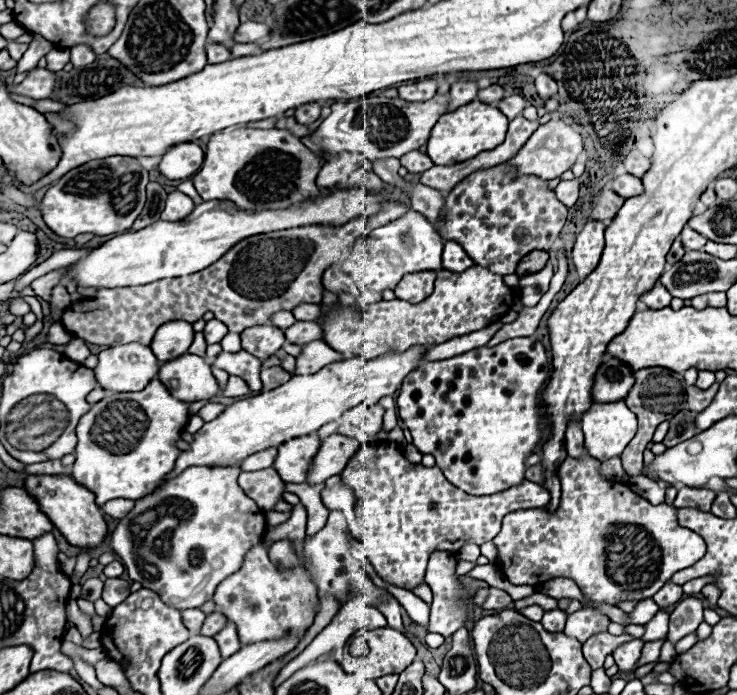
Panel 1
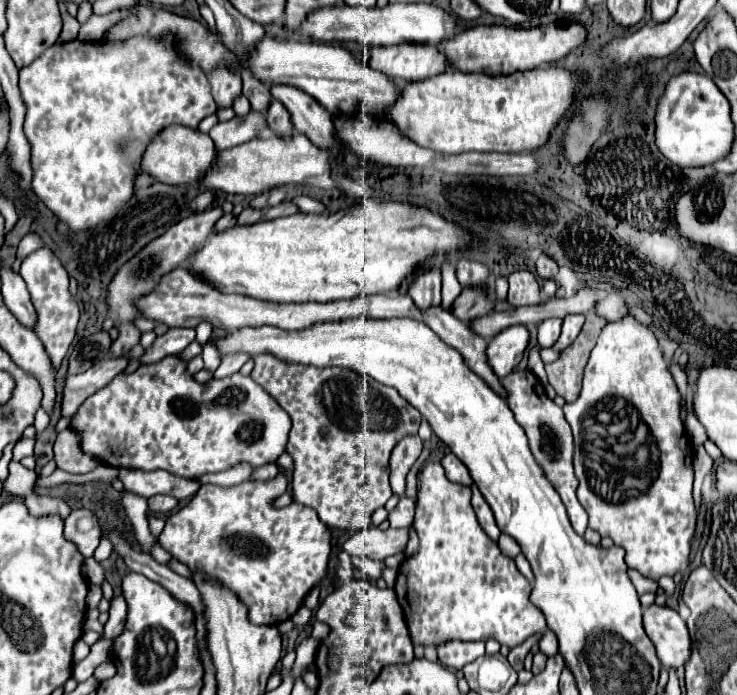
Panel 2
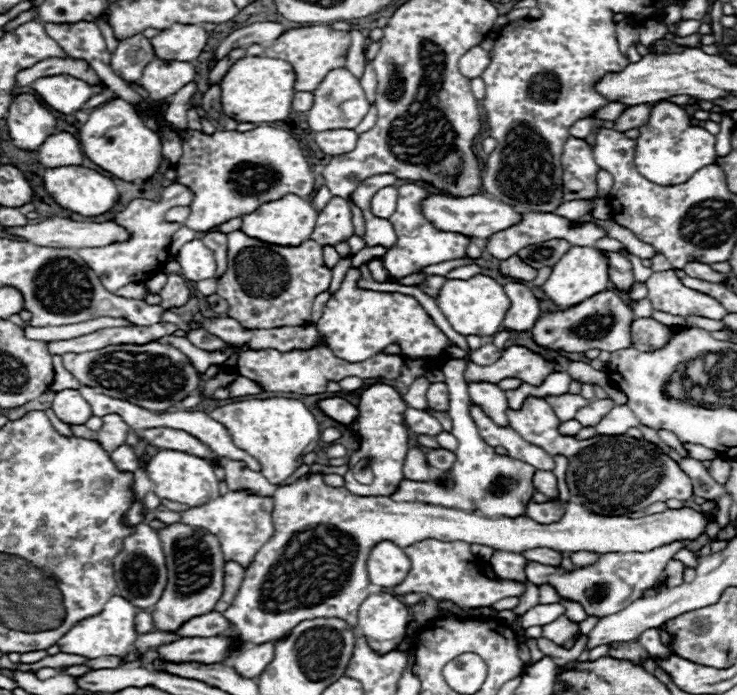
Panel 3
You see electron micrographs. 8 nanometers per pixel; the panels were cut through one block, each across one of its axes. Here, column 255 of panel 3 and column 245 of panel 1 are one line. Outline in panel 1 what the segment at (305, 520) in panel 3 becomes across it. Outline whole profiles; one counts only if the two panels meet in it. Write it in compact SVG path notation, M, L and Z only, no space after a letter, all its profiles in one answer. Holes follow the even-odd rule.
M258 544L246 554L242 568L220 582L214 602L218 610L236 624L240 642L254 644L284 638L290 630L292 634L306 630L312 624L316 612L316 586L304 568L280 572L270 562L268 548Z

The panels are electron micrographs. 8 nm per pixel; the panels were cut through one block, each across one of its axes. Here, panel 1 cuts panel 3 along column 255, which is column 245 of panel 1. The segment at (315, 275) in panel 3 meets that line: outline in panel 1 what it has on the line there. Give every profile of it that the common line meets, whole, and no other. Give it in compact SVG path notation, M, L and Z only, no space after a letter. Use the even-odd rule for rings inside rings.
M386 202L384 208L372 216L350 220L342 226L328 226L328 224L314 224L314 226L300 226L300 228L288 228L268 234L258 234L240 240L236 246L232 246L216 264L210 264L206 270L200 270L192 276L180 276L180 278L164 278L142 286L128 286L128 288L102 288L98 290L96 298L84 300L80 304L72 304L64 316L62 324L68 332L74 336L98 344L98 346L116 346L116 344L150 344L154 338L154 332L170 320L186 320L196 322L206 312L212 312L216 320L222 320L230 332L242 332L250 326L260 326L270 320L270 316L278 310L292 310L298 304L320 304L322 300L322 272L340 258L342 250L350 250L350 246L360 238L368 236L374 228L380 228L408 212L410 206L402 202Z

